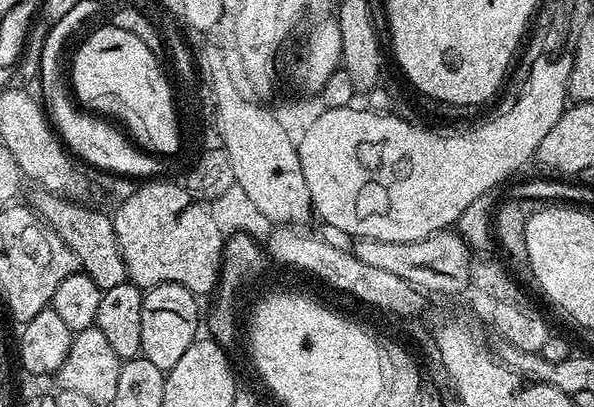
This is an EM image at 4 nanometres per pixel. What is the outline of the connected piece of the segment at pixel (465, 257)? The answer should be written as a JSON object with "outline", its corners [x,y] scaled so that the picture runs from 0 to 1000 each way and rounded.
{"outline":[[[768,568],[726,572],[709,592],[685,592],[675,602],[609,582],[598,595],[596,619],[609,646],[618,646],[621,656],[643,656],[643,666],[657,666],[657,676],[684,686],[684,695],[715,722],[774,720],[790,708],[795,688],[798,631],[786,595]]]}

